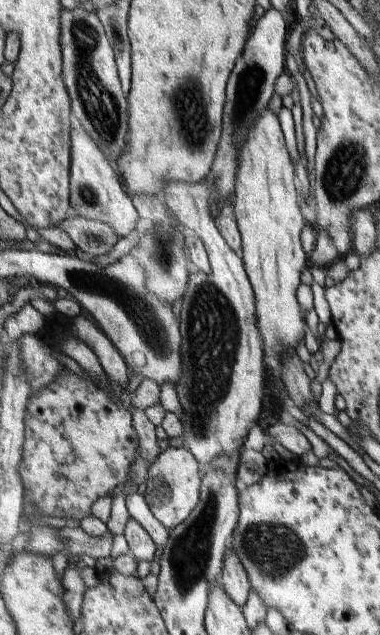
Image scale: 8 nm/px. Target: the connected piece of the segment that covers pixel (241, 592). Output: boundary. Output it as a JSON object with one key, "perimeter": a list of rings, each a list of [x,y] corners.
{"perimeter":[[[228,550],[221,576],[221,586],[239,606],[244,606],[252,586],[247,571],[234,550]]]}

